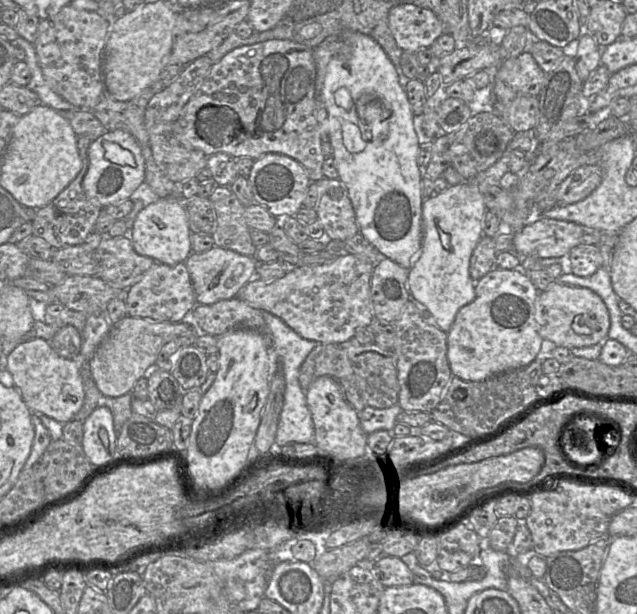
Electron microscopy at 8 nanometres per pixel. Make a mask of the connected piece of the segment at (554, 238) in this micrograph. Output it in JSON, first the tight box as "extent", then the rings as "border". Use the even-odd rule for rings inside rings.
{"extent":[512,217,582,258],"border":[[[541,217],[522,226],[514,234],[512,246],[522,257],[561,258],[581,245],[582,234],[581,225]]]}

